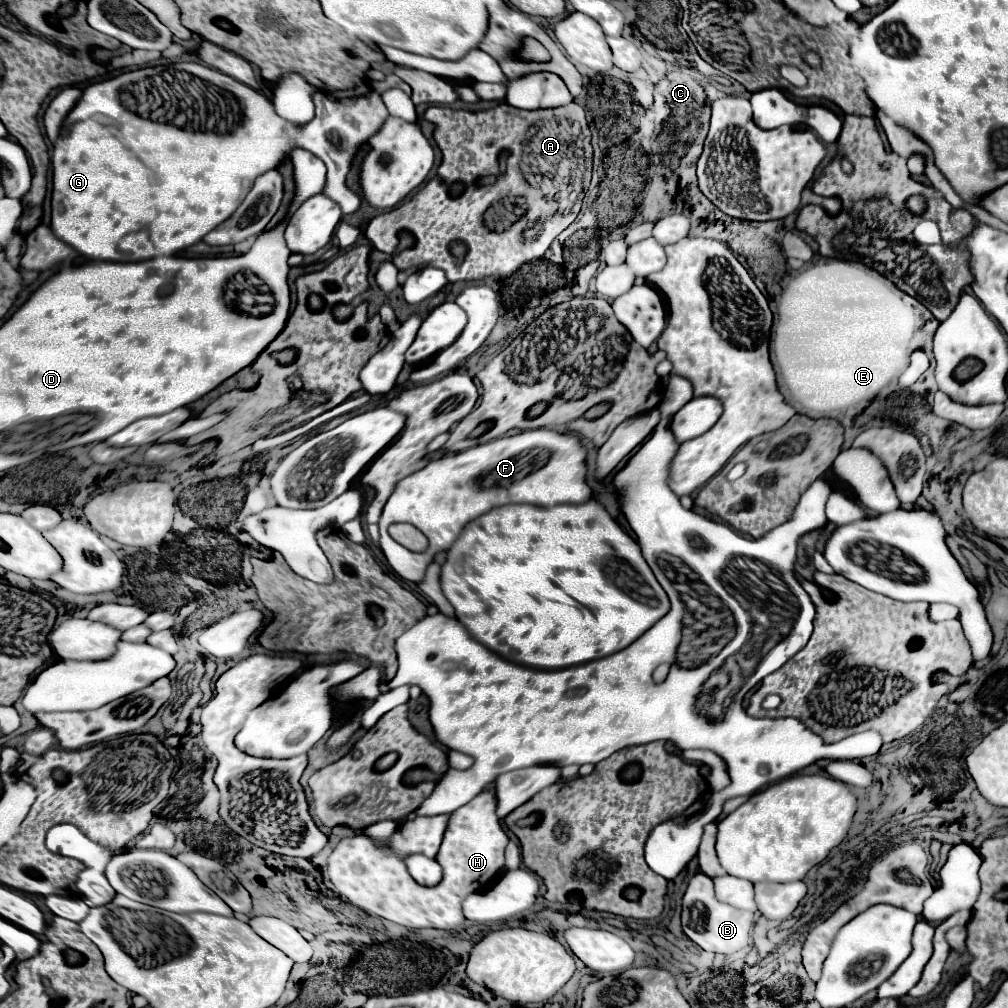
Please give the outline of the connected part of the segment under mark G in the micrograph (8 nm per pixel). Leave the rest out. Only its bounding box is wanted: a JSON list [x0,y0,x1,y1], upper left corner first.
[50,62,386,262]

